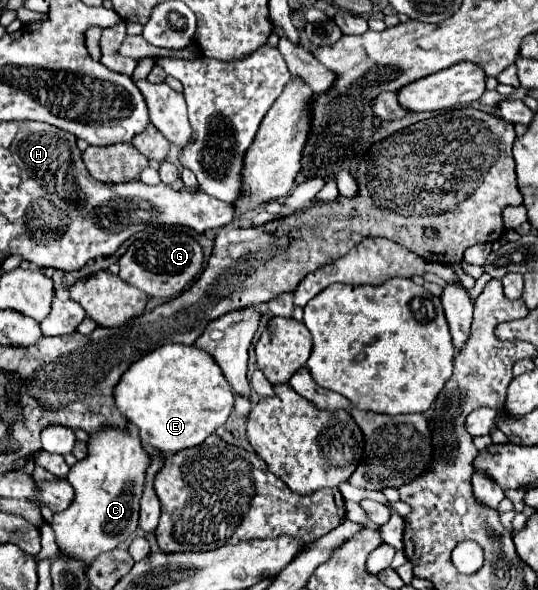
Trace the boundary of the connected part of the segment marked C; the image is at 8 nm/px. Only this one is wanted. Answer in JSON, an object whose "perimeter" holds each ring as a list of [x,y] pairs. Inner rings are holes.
{"perimeter":[[[103,427],[89,435],[87,457],[77,461],[67,473],[75,497],[65,511],[53,515],[51,523],[63,555],[91,565],[99,553],[111,551],[131,539],[137,529],[147,465],[151,465],[151,455],[145,451],[141,439],[133,437],[129,429]]]}

